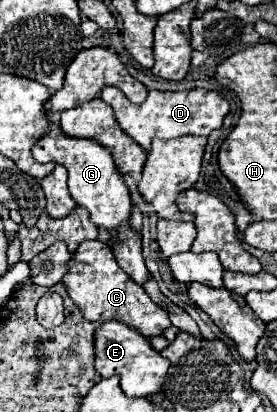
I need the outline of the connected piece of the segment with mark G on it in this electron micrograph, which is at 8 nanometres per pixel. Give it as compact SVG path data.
M49 118L51 122L51 130L47 136L41 138L41 144L37 144L33 148L33 158L37 162L55 162L55 164L63 164L69 172L69 194L75 200L77 206L87 208L89 212L89 220L97 226L103 228L111 242L117 240L117 230L119 226L127 224L131 220L131 198L129 198L129 188L123 182L121 174L117 172L111 152L105 150L101 144L95 144L93 140L81 140L81 138L69 138L65 134L61 134L59 124Z

